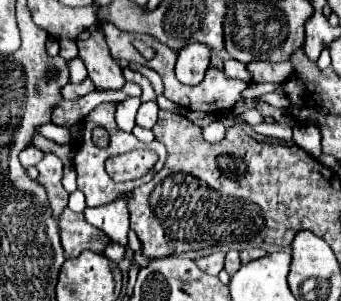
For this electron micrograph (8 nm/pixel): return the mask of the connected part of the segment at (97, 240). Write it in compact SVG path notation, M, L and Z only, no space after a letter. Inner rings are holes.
M65 208L59 216L59 230L61 230L61 244L67 256L79 256L83 250L103 252L107 246L107 236L91 226L83 214L75 214Z

